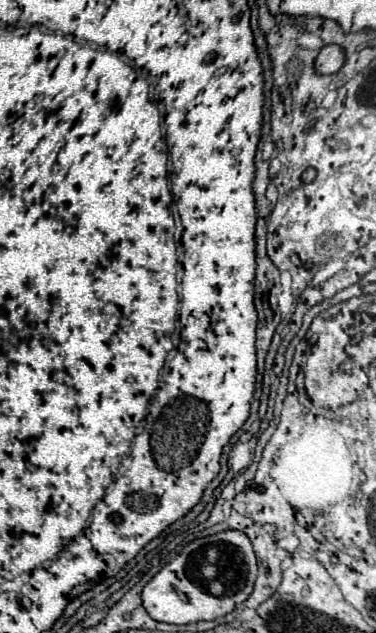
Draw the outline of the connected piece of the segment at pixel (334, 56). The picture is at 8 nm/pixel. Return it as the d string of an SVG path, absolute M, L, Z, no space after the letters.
M330 44L330 46L322 48L314 66L316 66L318 74L334 74L344 66L344 62L346 62L346 56L344 56L342 48L336 44Z

